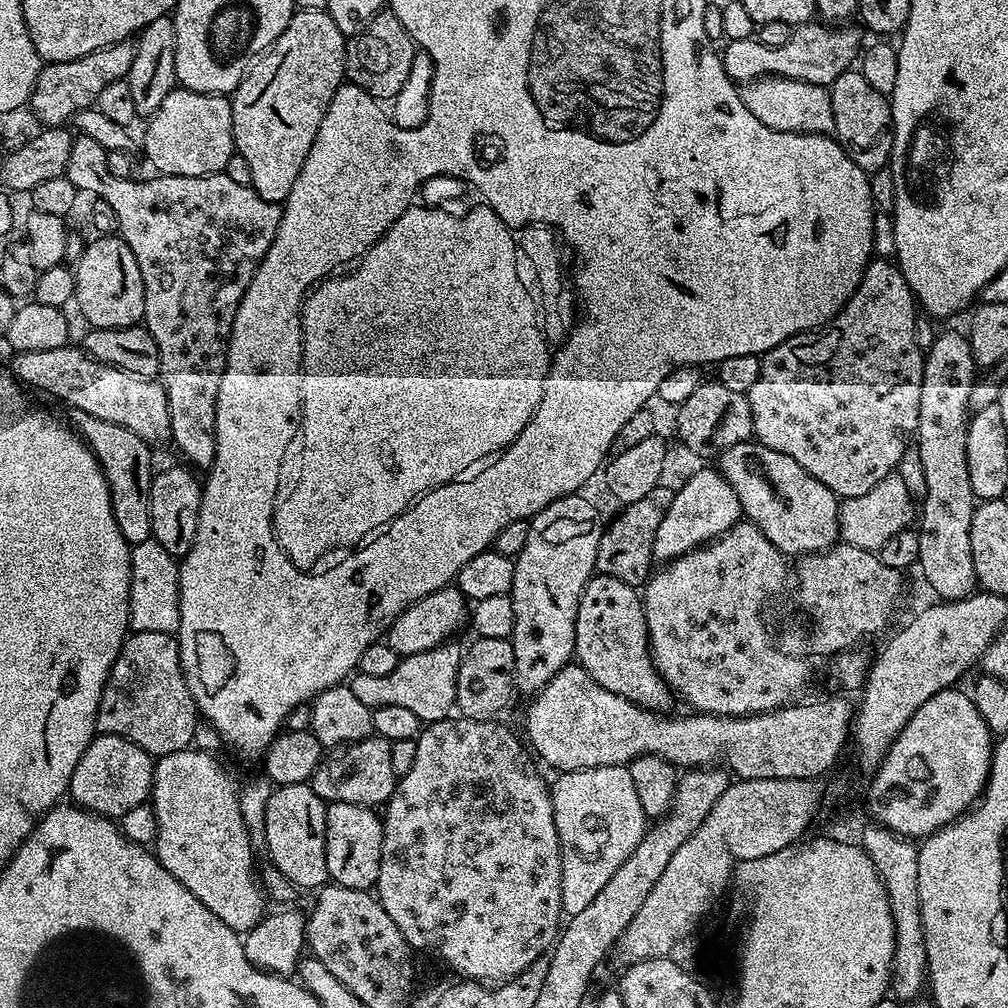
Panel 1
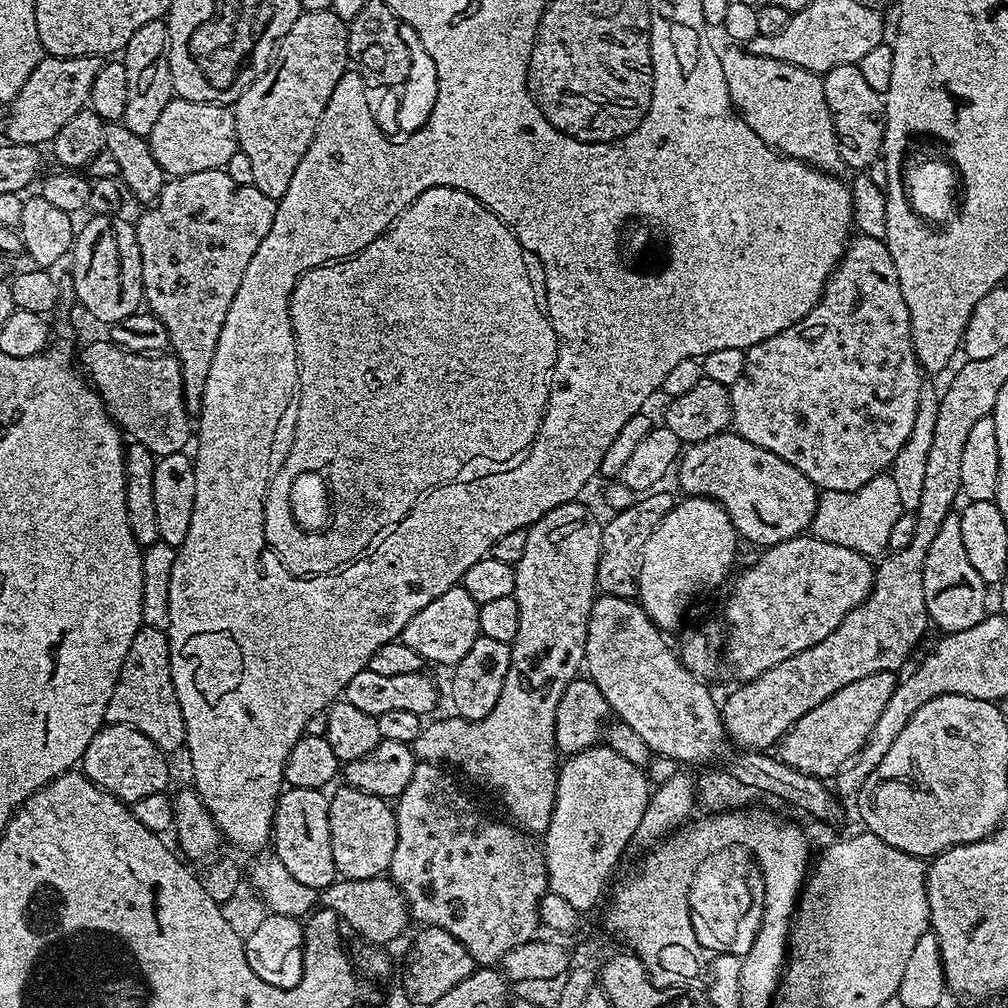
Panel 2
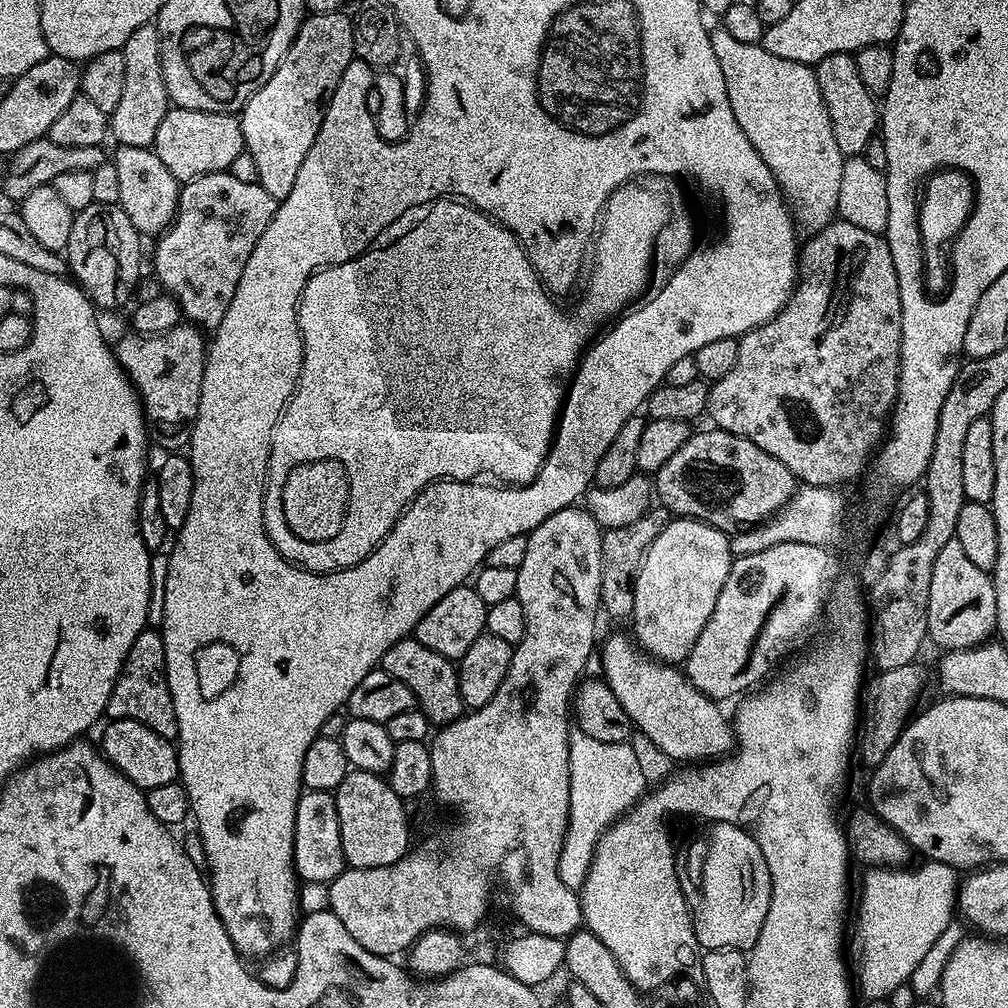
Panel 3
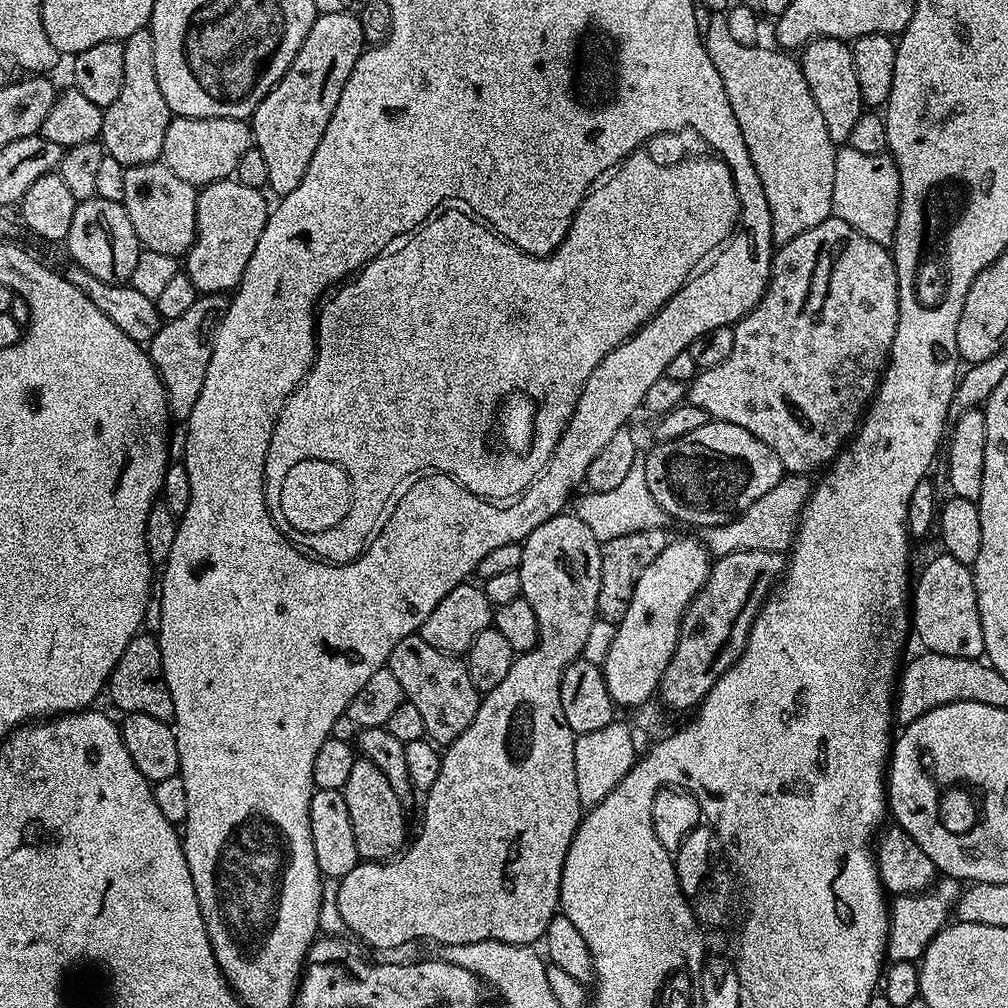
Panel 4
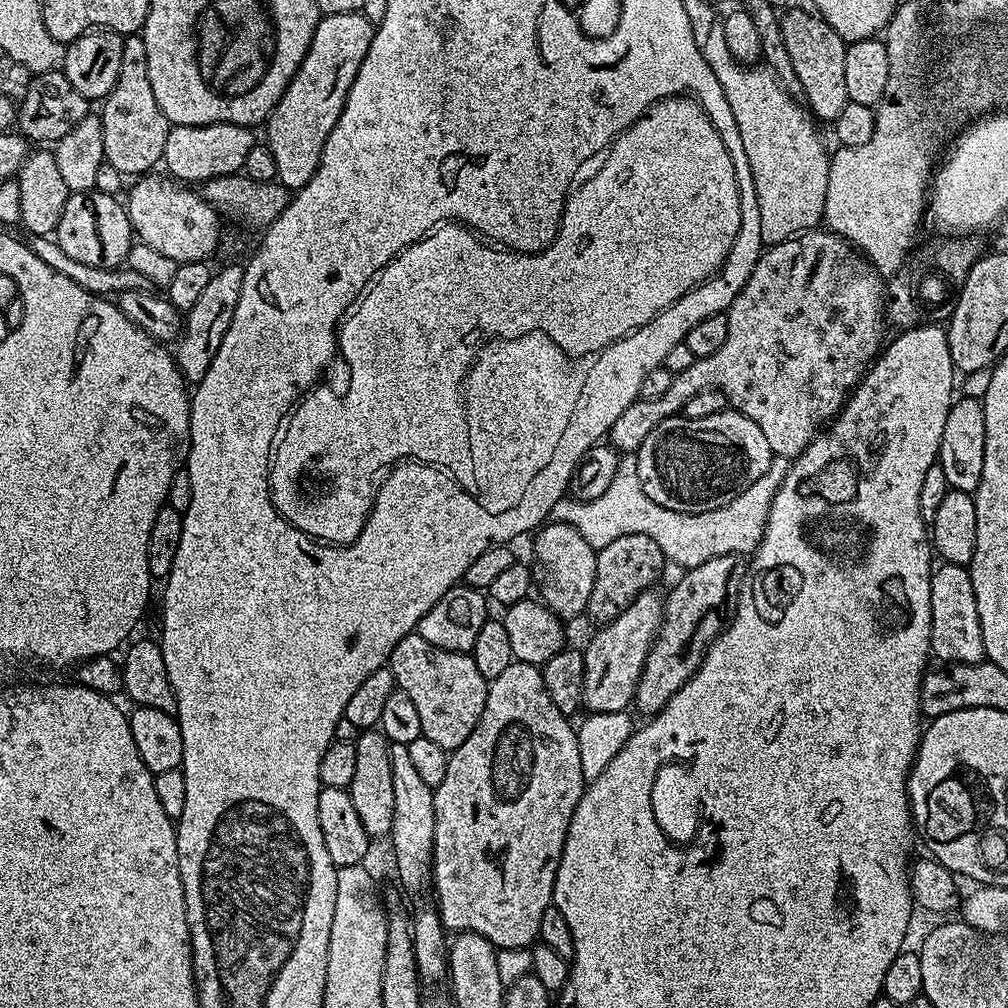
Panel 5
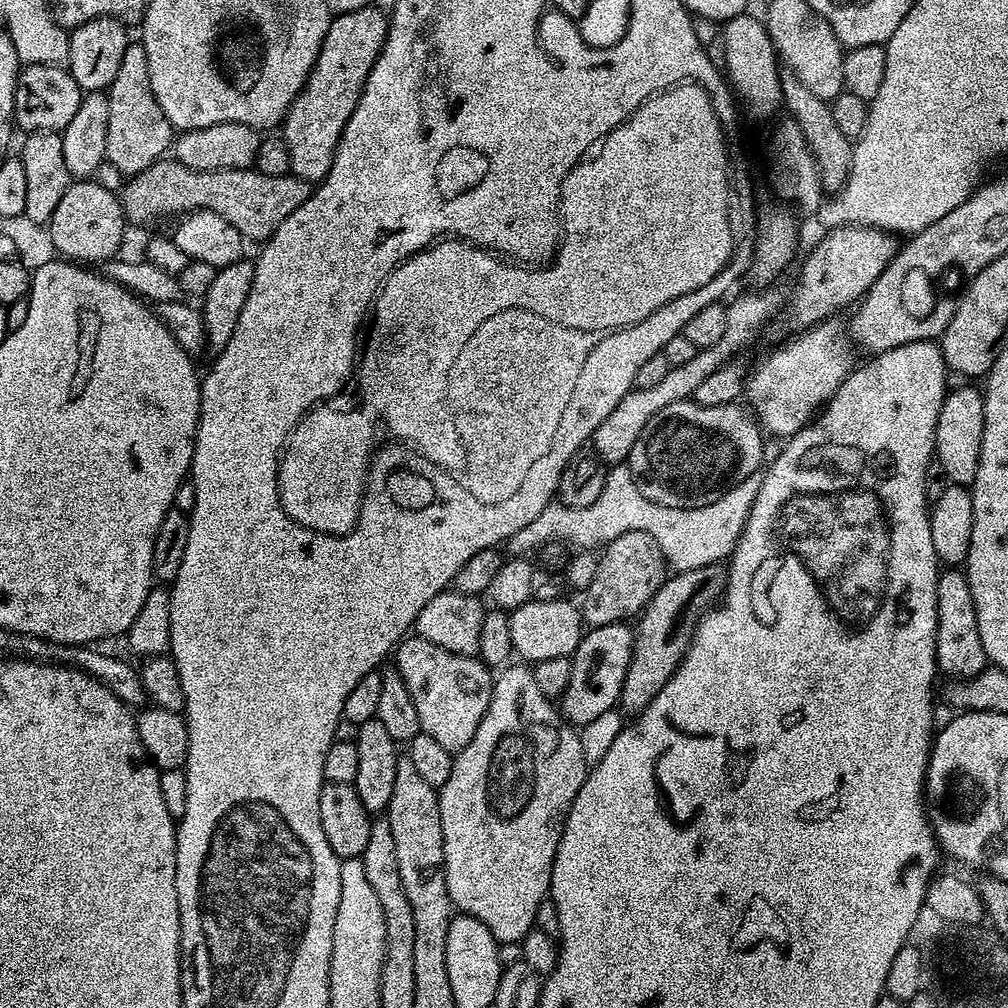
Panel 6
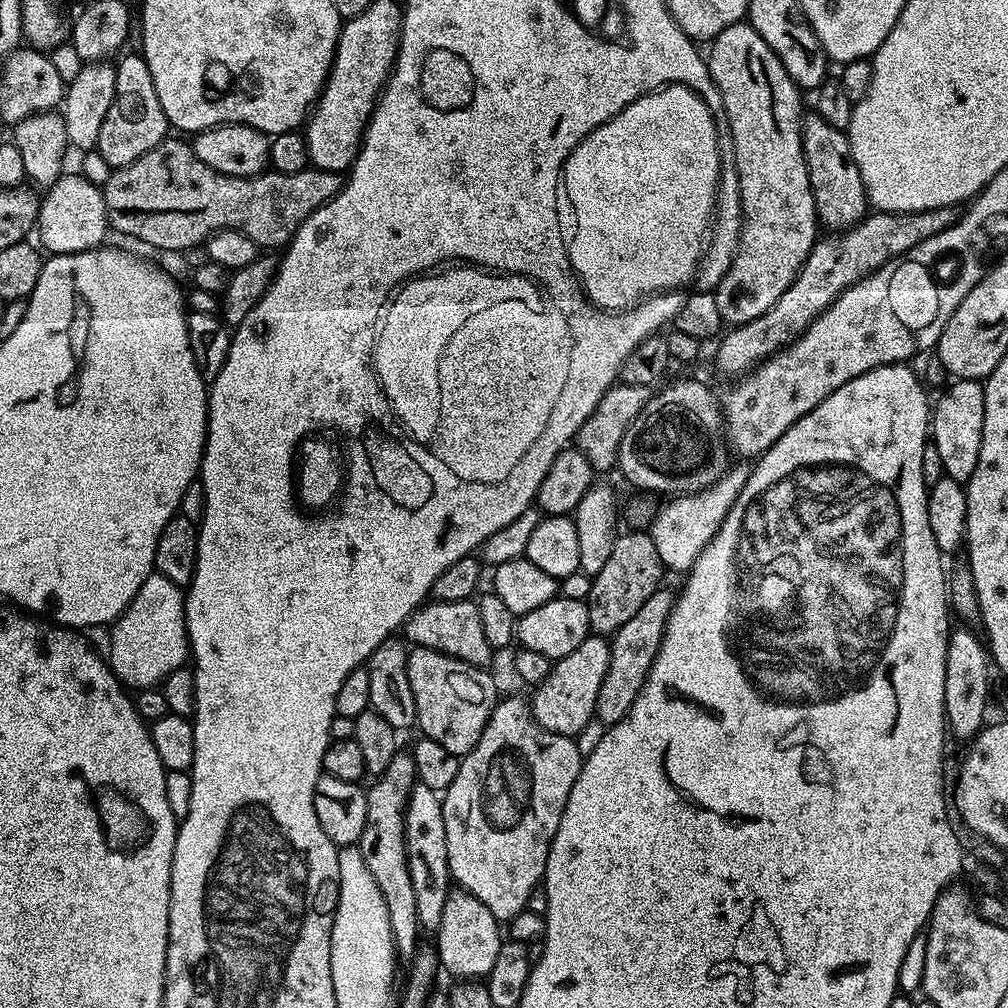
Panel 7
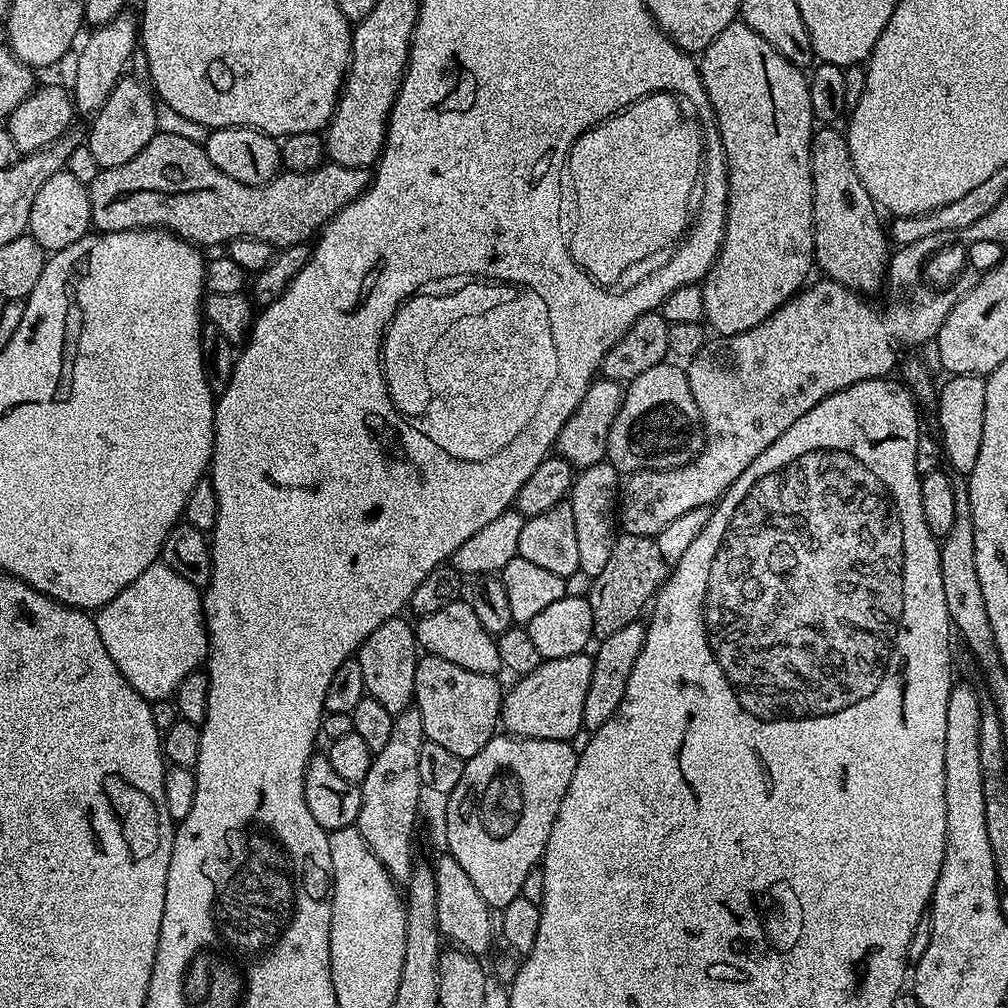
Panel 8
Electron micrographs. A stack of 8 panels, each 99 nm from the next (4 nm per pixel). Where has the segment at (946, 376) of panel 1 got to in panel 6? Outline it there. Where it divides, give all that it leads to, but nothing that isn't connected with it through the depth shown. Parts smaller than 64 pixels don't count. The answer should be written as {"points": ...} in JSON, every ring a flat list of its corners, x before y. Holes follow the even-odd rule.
{"points":[[960,570,941,571,938,578,938,630,936,631,936,667,948,678,971,680,990,661,982,646,982,634,978,634,978,614,974,610,974,598,970,594,970,582]]}

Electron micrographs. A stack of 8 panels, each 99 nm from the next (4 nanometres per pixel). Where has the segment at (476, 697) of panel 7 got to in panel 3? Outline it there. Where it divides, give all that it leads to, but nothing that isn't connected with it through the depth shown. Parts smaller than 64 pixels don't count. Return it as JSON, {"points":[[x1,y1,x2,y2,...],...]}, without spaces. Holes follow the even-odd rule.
{"points":[[397,638,394,646,382,654,379,667,398,682,406,682,414,694,419,711,424,713,429,725,443,726,456,720,465,711,462,694,458,686,458,668,453,661,442,654,430,650,430,646,422,646,414,638]]}

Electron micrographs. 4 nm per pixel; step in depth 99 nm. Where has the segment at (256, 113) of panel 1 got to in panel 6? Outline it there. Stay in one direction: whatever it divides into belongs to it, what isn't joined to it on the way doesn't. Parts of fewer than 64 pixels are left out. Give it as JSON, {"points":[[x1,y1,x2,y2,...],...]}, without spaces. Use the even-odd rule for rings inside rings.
{"points":[[371,6,331,17,322,50,310,70,308,81,282,121,282,135,290,150,291,175,309,182,326,178,342,130,358,106,366,78,388,37,388,21,385,13]]}

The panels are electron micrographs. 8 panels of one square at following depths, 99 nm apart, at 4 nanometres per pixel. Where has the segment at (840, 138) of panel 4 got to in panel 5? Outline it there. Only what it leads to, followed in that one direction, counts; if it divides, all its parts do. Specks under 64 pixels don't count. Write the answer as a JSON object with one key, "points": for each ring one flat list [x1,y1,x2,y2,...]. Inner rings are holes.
{"points":[[792,6,780,16,782,42,786,42,790,62,794,62,794,74,798,74,798,82,802,82,807,107,818,120,834,122,838,114,842,114,842,106,849,101,845,77,846,43,823,16,805,8]]}

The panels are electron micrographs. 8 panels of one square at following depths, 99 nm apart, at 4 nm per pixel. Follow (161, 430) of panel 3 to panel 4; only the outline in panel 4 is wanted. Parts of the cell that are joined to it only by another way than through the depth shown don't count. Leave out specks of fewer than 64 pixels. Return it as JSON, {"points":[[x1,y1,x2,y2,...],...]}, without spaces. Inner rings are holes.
{"points":[[209,292,197,295,194,306,186,310,179,318,165,320,160,325,158,334,149,340,146,351,160,381,168,395,168,406,173,421,187,421,198,394,202,394,202,382,206,382,206,366,210,366,212,339,216,337,218,326,228,309,229,297,223,292]]}

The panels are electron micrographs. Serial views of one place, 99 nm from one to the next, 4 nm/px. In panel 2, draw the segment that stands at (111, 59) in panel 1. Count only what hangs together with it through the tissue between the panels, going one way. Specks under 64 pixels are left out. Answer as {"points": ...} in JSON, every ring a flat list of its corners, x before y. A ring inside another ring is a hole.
{"points":[[50,56,34,66,30,78,22,90,12,101,8,112,8,136,13,144,51,145,52,140,78,114,78,110,86,107,90,98,90,86,94,86,94,78,98,74,101,57,98,56]]}

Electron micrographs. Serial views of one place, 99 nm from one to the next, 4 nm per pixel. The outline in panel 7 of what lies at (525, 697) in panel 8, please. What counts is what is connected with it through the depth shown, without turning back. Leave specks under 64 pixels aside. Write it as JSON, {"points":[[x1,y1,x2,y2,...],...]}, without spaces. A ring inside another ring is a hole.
{"points":[[590,634,570,654,566,654,561,660,555,661,548,671,548,677,542,683,535,685,533,696,530,696,530,711,537,724,541,724,546,730,554,734,571,736,580,735,580,732,596,715,596,703,598,702,598,690,602,690,602,678,606,678,606,670,610,666,610,652,612,645,603,635]]}

